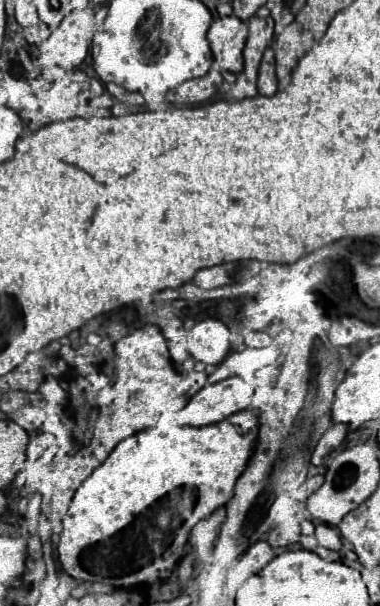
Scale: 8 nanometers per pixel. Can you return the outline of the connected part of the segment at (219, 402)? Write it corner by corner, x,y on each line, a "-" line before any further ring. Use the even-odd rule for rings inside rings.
229,377
213,385
209,383
177,413
177,423
193,427
219,423
237,411
249,409
253,393
253,387
239,377

